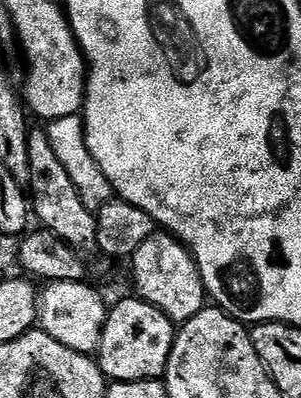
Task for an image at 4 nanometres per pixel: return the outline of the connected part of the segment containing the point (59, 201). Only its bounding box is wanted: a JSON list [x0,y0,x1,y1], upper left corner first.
[27,129,97,256]

